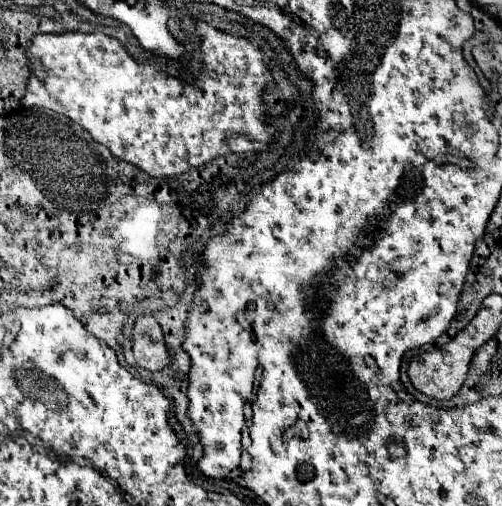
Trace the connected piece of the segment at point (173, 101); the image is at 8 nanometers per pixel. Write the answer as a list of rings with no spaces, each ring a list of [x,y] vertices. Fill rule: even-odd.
[[[199,22],[199,32],[203,34],[203,64],[205,70],[195,82],[195,88],[185,88],[183,82],[155,72],[151,66],[137,64],[131,60],[127,50],[119,40],[109,38],[101,32],[65,32],[65,34],[39,34],[33,38],[29,54],[35,62],[45,68],[45,78],[39,80],[31,76],[27,92],[23,96],[25,106],[43,106],[55,110],[73,122],[81,124],[99,144],[107,146],[117,158],[135,164],[149,176],[173,176],[183,174],[195,166],[201,166],[217,156],[227,156],[231,152],[251,152],[261,150],[271,142],[271,128],[263,122],[263,102],[261,94],[265,86],[273,80],[267,70],[267,58],[249,40],[223,34],[217,28]]]

